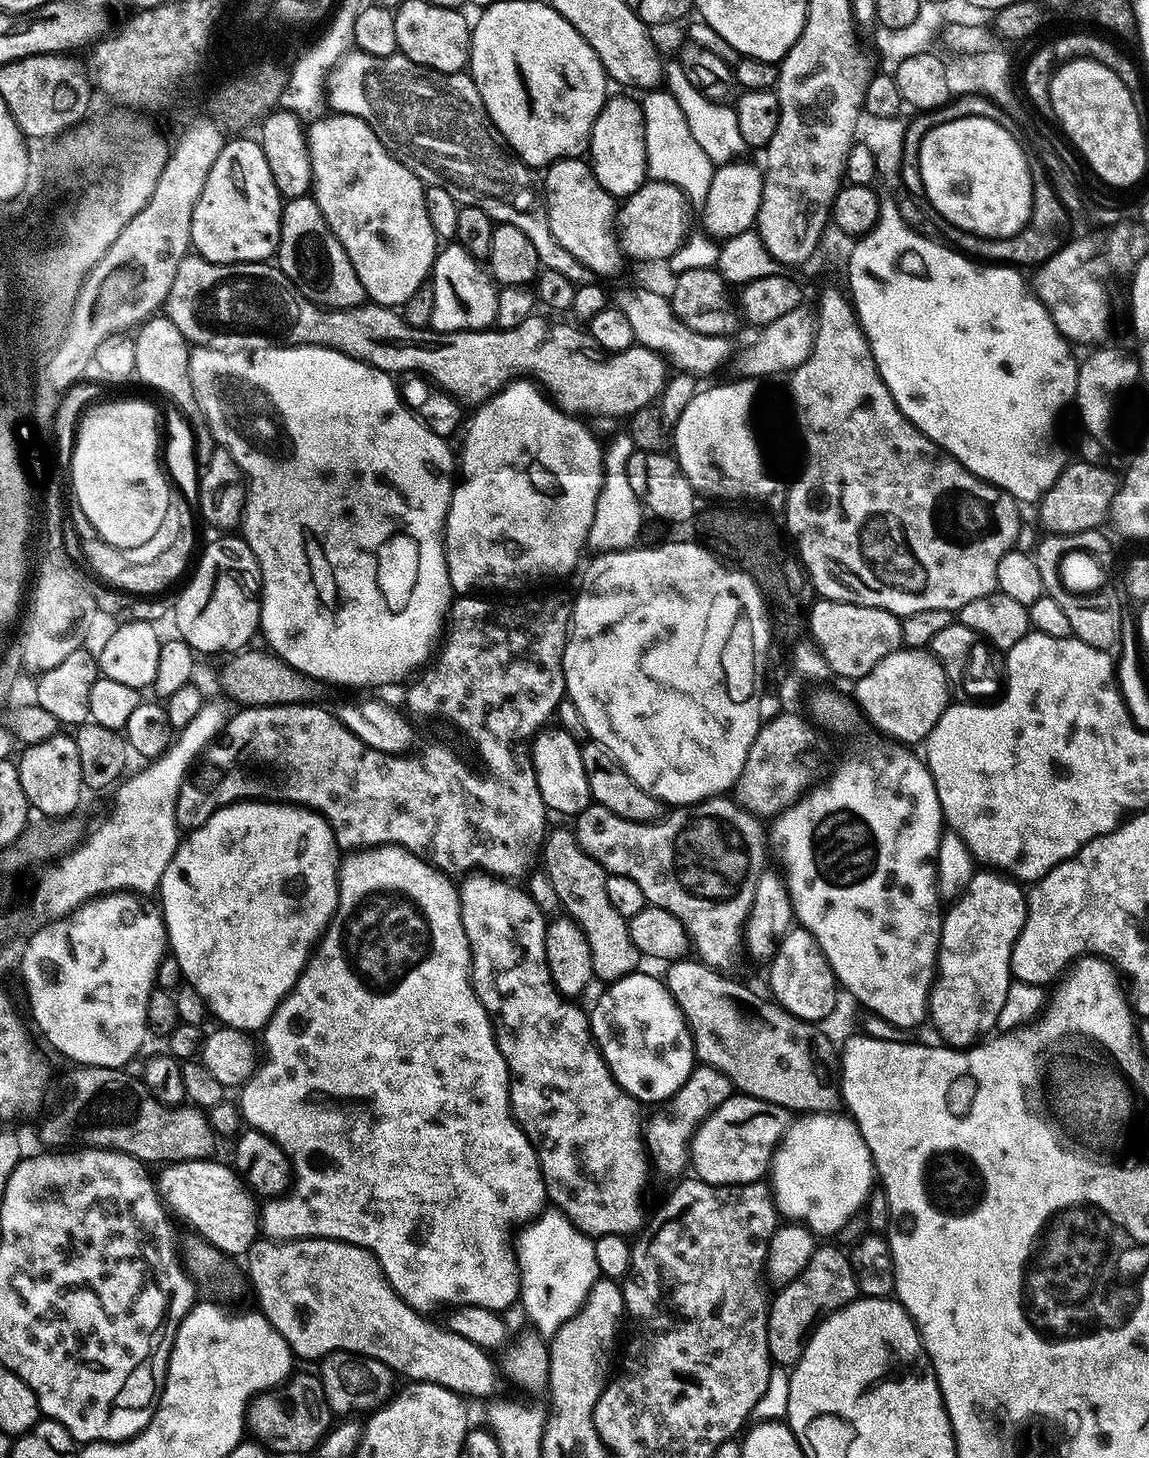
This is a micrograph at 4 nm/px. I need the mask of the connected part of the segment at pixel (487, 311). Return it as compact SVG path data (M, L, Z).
M448 242L437 251L430 283L434 290L432 331L482 332L495 325L497 285L482 267L481 261L473 258L461 244Z

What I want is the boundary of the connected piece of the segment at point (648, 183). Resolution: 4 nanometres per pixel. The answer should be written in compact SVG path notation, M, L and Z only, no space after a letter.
M645 179L634 194L623 197L618 208L618 239L625 257L636 260L667 262L690 235L688 229L690 201L685 192L670 182Z

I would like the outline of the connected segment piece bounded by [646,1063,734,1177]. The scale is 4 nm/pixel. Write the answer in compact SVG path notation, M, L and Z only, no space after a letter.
M697 1063L690 1078L686 1078L686 1082L672 1095L672 1099L667 1101L668 1113L664 1116L664 1128L649 1127L646 1132L646 1140L650 1145L655 1167L656 1164L660 1167L662 1175L679 1177L681 1175L679 1172L689 1167L690 1145L696 1127L733 1095L734 1089L730 1078L726 1078L722 1070L711 1068L709 1064Z

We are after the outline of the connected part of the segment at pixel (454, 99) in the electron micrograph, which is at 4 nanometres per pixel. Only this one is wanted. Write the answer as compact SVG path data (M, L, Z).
M351 50L328 72L326 100L333 113L361 116L370 130L378 134L388 153L402 161L425 185L442 186L442 190L448 191L457 204L478 206L478 210L485 212L496 224L518 226L518 230L522 230L522 234L534 242L534 250L538 250L543 267L558 270L558 274L570 278L570 282L577 286L597 283L596 273L578 262L578 258L574 258L574 254L570 254L570 250L566 250L566 246L554 238L548 221L548 209L542 203L537 185L536 188L532 185L533 169L522 163L520 157L508 147L482 102L482 94L478 94L478 86L474 86L467 71L439 72L418 62L410 62L410 58L399 54L375 56Z

